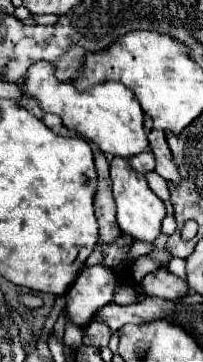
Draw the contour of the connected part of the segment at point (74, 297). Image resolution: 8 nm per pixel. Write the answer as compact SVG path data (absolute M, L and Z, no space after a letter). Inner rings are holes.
M101 265L85 267L65 293L67 319L77 327L85 327L93 317L93 309L113 301L115 285L113 271Z

